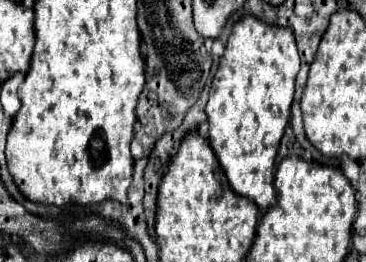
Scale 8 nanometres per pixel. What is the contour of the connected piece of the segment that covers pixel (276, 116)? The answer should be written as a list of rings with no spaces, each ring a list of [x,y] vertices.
[[[243,16],[233,24],[207,102],[209,144],[229,180],[229,186],[257,202],[261,210],[275,204],[275,154],[291,114],[299,52],[291,28]]]

